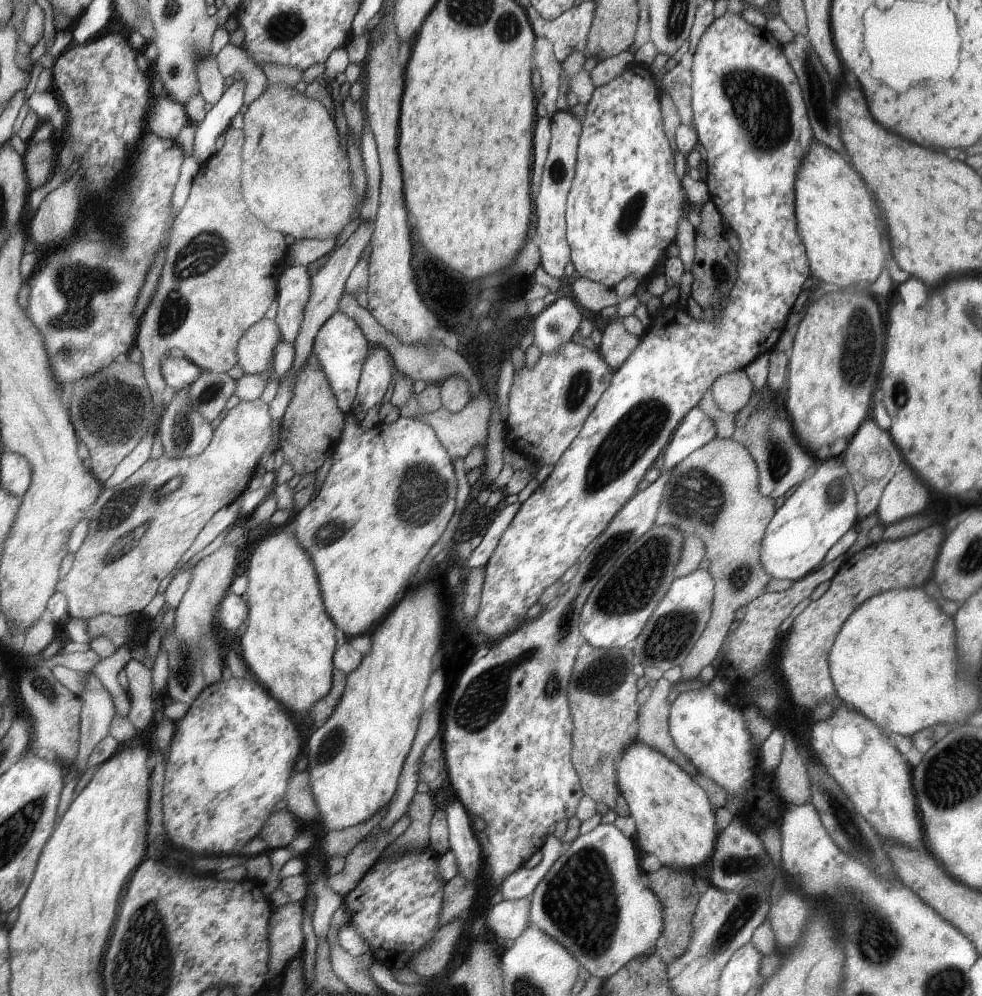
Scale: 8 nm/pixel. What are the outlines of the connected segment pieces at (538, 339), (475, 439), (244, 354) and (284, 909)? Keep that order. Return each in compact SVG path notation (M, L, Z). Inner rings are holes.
M570 298L557 299L534 317L530 331L534 335L533 344L541 354L552 356L562 344L572 340L576 330L579 330L580 320L580 310L576 310L576 304Z
M480 390L476 396L472 397L468 404L462 410L456 413L450 412L446 407L442 406L438 410L430 412L422 412L420 416L416 416L416 420L424 421L428 425L432 425L437 431L437 436L441 443L448 450L451 457L464 458L472 452L474 446L486 444L488 441L488 424L491 414L490 400L484 390Z
M262 319L242 335L238 354L239 366L246 375L262 374L268 370L276 346L281 340L280 326L276 320Z
M305 900L275 907L268 918L268 938L270 938L270 958L268 958L268 978L278 978L286 965L303 952Z

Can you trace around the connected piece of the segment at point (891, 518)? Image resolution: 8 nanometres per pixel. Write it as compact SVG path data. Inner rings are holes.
M907 466L902 472L896 472L886 484L878 508L880 524L887 526L908 516L922 513L928 502L928 488L916 478L916 474Z

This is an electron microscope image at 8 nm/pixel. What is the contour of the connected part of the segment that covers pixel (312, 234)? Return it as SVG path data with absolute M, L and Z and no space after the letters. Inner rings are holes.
M284 82L280 84L268 84L266 90L262 92L261 96L256 98L250 104L246 112L243 114L243 131L245 132L244 150L241 151L242 160L244 161L244 174L241 178L242 188L244 189L244 197L248 202L250 212L256 214L266 228L272 228L276 232L280 231L285 234L289 240L293 239L312 239L312 240L326 240L330 238L330 234L338 234L346 224L348 224L348 216L354 210L354 202L358 196L357 188L353 184L353 172L349 164L349 156L347 148L340 143L340 135L338 128L336 128L335 117L332 112L321 101L314 100L313 97L306 96L296 90L290 88Z

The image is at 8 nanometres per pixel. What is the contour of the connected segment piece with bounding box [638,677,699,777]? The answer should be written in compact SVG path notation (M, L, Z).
M660 678L656 681L656 686L653 687L646 702L642 703L641 730L638 731L638 742L648 744L650 748L656 748L658 752L665 753L670 760L681 765L681 768L693 777L694 774L699 773L697 765L677 747L670 732L670 705L666 697L672 686L673 684L666 678Z

